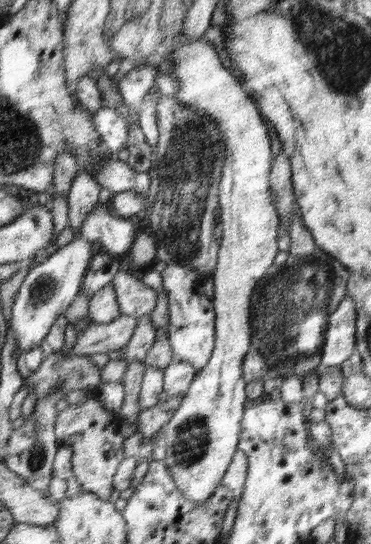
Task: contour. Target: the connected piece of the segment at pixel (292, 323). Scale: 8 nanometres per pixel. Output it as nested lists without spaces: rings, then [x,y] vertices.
[[[318,248],[311,254],[289,255],[284,264],[273,264],[268,268],[265,276],[257,283],[253,291],[249,326],[251,345],[266,360],[269,378],[286,379],[290,376],[300,376],[303,379],[307,373],[314,372],[316,369],[319,372],[322,370],[322,366],[319,365],[328,316],[339,308],[340,302],[345,298],[349,274],[350,271],[330,253]]]

